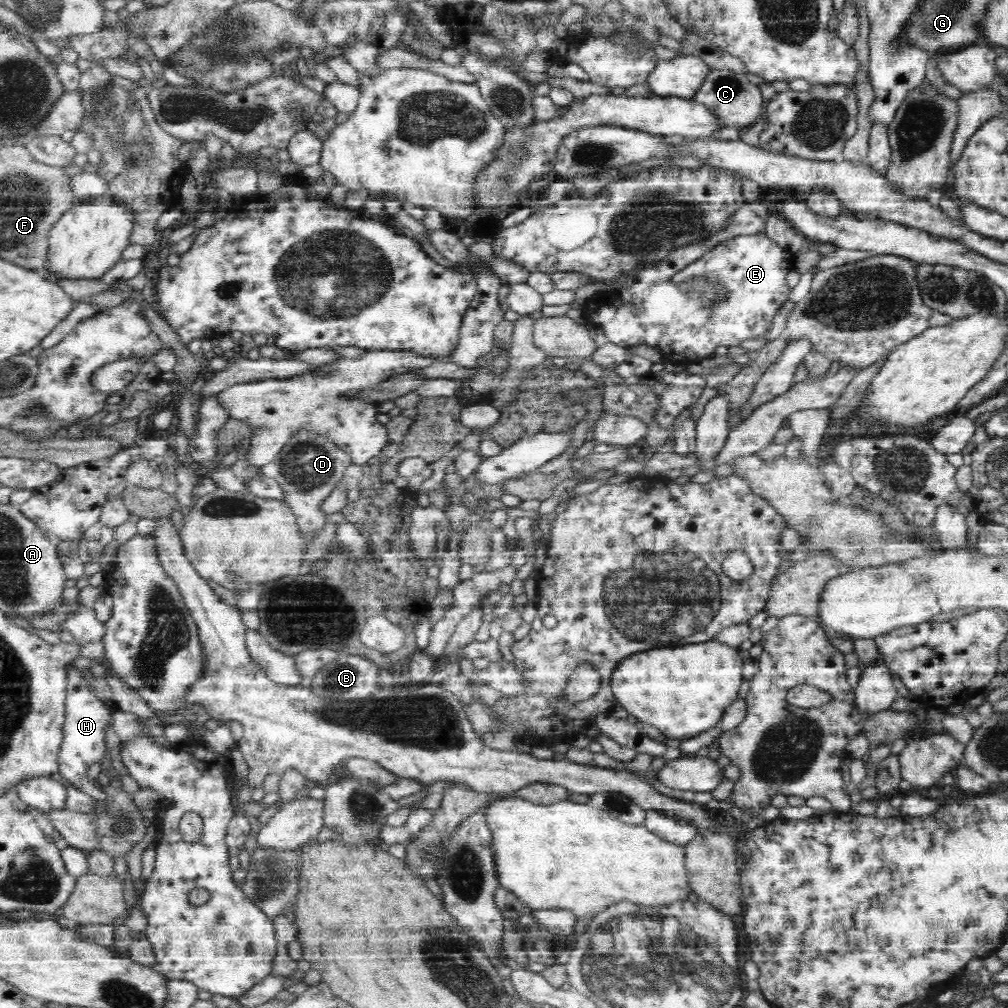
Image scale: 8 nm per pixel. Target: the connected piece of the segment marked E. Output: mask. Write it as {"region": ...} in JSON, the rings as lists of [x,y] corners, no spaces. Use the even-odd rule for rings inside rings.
{"region":[[[764,233],[742,235],[721,242],[696,262],[682,267],[672,278],[650,282],[646,290],[638,294],[638,298],[642,298],[641,306],[622,302],[619,290],[611,287],[586,300],[581,313],[584,323],[594,326],[594,330],[602,330],[608,342],[619,347],[654,346],[654,350],[661,350],[661,360],[669,368],[684,368],[689,363],[714,356],[718,345],[736,346],[771,326],[776,311],[788,300],[792,289],[786,283],[786,276],[796,269],[794,255],[770,241]]]}

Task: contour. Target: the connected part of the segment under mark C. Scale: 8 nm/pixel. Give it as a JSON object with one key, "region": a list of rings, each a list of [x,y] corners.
{"region":[[[713,70],[703,87],[693,96],[692,100],[698,101],[706,107],[710,114],[716,117],[718,128],[727,126],[739,128],[741,132],[747,131],[757,120],[763,117],[767,101],[762,97],[760,88],[748,80],[745,74],[736,74],[730,70]]]}

